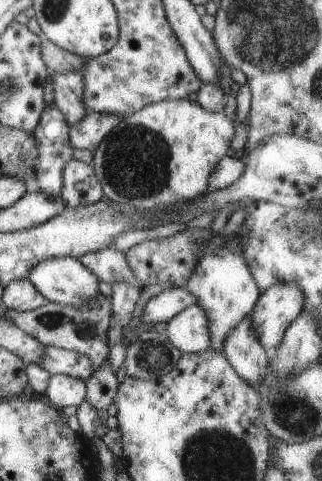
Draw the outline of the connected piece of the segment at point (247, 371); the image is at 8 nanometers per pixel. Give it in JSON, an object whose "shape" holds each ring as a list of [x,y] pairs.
{"shape":[[[252,312],[227,337],[222,353],[237,374],[254,387],[263,379],[271,354],[259,344],[258,333],[251,328],[251,321]]]}

